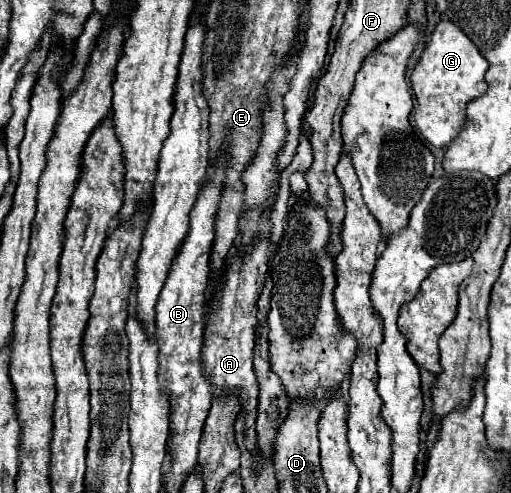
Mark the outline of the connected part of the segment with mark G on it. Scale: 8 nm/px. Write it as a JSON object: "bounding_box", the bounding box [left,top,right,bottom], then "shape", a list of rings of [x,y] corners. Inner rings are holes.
{"bounding_box":[410,21,490,147],"shape":[[[440,21],[436,25],[436,29],[434,29],[424,53],[420,55],[420,61],[418,61],[412,77],[410,77],[414,95],[418,101],[418,105],[414,109],[414,121],[426,141],[430,141],[434,147],[446,147],[460,133],[464,119],[466,119],[466,103],[472,101],[474,97],[480,97],[486,91],[484,73],[488,71],[488,67],[490,67],[488,61],[480,55],[476,45],[454,23]]]}

